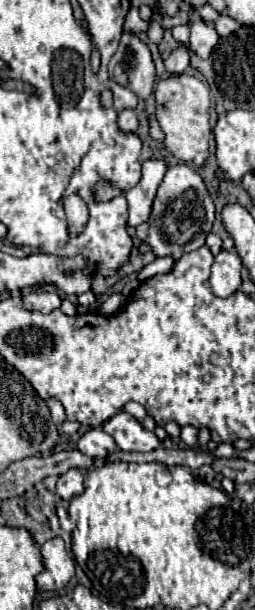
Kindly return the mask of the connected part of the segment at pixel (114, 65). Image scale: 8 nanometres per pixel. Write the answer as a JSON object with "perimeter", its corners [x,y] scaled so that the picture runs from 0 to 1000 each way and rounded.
{"perimeter":[[[482,52],[475,72],[427,98],[427,125],[498,141],[545,164],[576,164],[608,144],[608,108],[592,85],[561,66],[514,52]]]}

